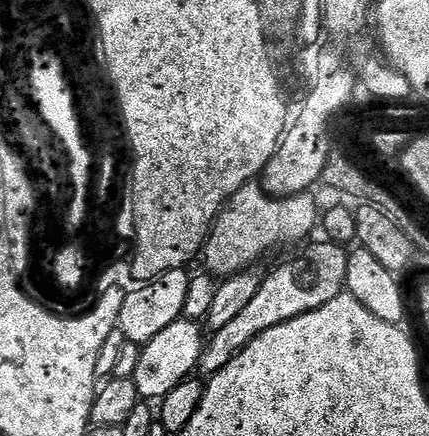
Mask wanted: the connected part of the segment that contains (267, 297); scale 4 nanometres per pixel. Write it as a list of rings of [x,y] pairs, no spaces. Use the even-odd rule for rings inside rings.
[[[320,242],[305,250],[297,259],[273,270],[267,277],[265,275],[252,302],[228,326],[217,329],[210,336],[197,367],[200,378],[209,379],[226,364],[232,362],[257,335],[263,334],[271,327],[288,322],[289,319],[299,318],[309,311],[315,311],[344,292],[348,275],[348,250],[335,242]]]

